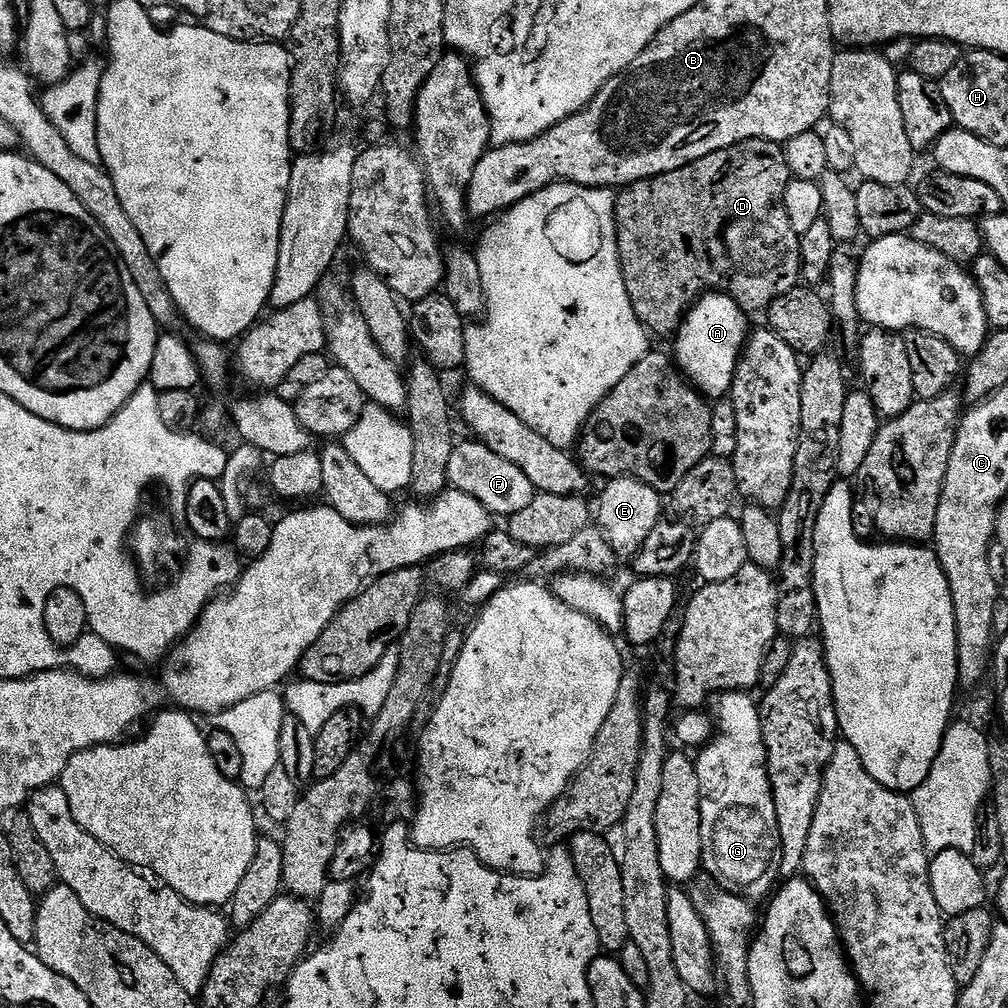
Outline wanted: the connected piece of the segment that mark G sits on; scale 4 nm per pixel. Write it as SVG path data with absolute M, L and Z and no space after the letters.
M721 692L715 701L716 712L714 711L714 738L709 740L703 748L699 749L695 757L696 769L698 770L698 790L700 791L700 809L702 810L702 854L704 862L703 871L718 882L726 892L740 896L744 900L759 902L764 895L777 887L781 879L780 867L784 857L784 847L780 841L780 831L778 830L778 814L774 810L774 798L772 797L772 783L768 777L768 755L766 754L766 742L762 734L762 722L760 721L760 710L757 701L751 700L748 692Z

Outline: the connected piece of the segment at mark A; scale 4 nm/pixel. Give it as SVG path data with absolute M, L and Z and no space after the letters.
M705 292L684 316L674 337L674 363L687 381L709 401L717 402L731 393L736 364L750 335L749 317L740 303L725 292Z

